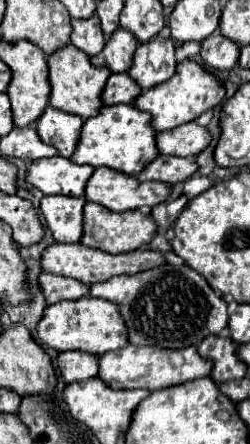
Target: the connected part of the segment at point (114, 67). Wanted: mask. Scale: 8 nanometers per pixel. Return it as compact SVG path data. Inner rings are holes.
M117 28L111 38L107 40L105 48L91 56L91 64L93 66L109 66L111 72L127 72L133 64L133 54L137 50L137 38L123 30L123 28Z

